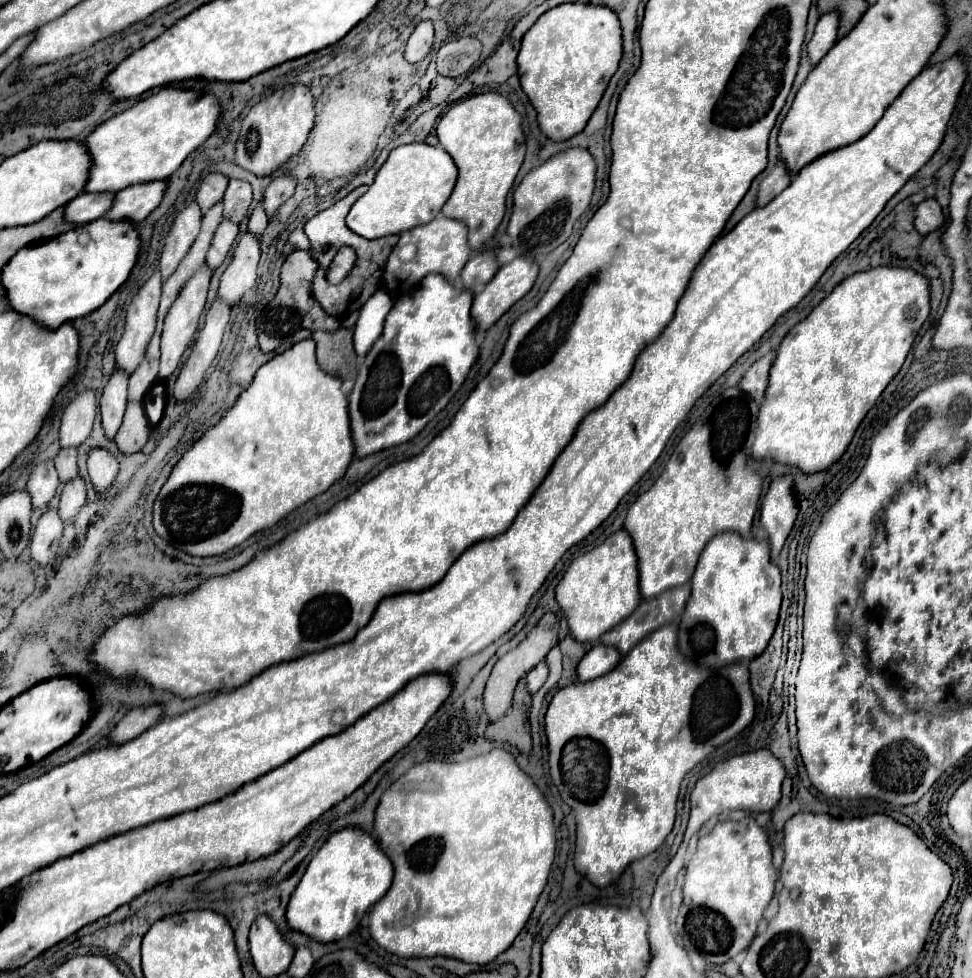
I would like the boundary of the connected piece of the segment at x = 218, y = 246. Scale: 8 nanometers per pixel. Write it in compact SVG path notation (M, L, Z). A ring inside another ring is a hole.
M222 218L218 232L214 234L214 240L210 242L210 248L208 248L208 254L206 254L206 264L212 270L216 270L222 264L222 260L230 252L236 236L238 236L238 224L230 224L230 220Z

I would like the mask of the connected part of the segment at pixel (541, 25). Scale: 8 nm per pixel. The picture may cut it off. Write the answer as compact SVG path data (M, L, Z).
M560 4L538 18L538 22L524 34L518 52L518 76L524 94L538 112L538 126L554 140L568 140L576 136L590 120L590 112L598 106L612 74L622 58L622 30L616 14L606 6L592 4Z

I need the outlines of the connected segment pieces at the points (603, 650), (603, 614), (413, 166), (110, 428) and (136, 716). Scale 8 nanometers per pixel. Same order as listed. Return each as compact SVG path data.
M598 644L598 646L590 648L584 654L584 658L580 660L580 664L578 664L578 680L588 682L588 680L594 680L594 678L600 678L606 672L614 670L618 666L618 662L620 662L620 654L618 654L616 648Z
M620 530L608 536L600 546L578 556L556 586L556 602L568 622L570 636L576 642L594 642L614 624L620 624L640 604L638 566L630 536Z
M424 142L398 146L390 152L388 160L378 170L374 184L368 188L368 192L360 196L350 208L346 216L346 226L358 236L372 240L400 234L420 224L428 224L438 216L440 208L452 194L456 176L456 164L446 150L428 146Z
M114 368L100 400L100 414L102 414L102 426L108 440L114 440L122 416L126 410L126 390L128 390L128 376L122 372L122 368Z
M142 706L142 708L130 710L110 732L110 736L108 736L110 744L118 746L128 740L134 740L134 736L140 736L146 728L154 726L158 722L160 714L162 714L160 706Z

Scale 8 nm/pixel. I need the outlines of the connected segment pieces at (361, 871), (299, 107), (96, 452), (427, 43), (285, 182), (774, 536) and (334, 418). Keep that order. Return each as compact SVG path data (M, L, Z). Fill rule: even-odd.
M346 828L336 832L326 840L326 844L320 848L320 852L312 858L312 862L306 868L306 874L302 876L300 884L292 892L290 904L286 908L286 922L290 930L296 930L316 942L332 944L342 938L346 938L356 926L360 924L362 916L368 912L370 906L374 906L390 888L392 884L392 864L386 858L386 854L380 850L378 842L368 836L366 832L358 828Z
M304 84L284 86L270 96L264 96L242 120L242 130L236 146L236 164L256 176L276 172L292 154L296 154L314 126L314 98Z
M94 448L88 454L88 474L98 492L106 492L118 474L118 460L104 448Z
M432 20L418 22L414 32L408 38L408 44L406 44L406 54L404 54L406 60L412 62L412 64L424 60L432 50L432 38L434 38Z
M278 174L278 176L274 176L270 186L264 192L266 214L274 214L278 210L278 206L294 194L294 188L296 188L294 176L290 176L290 174Z
M790 476L776 478L770 484L760 508L760 524L768 532L772 562L778 560L778 554L794 526L796 514L798 506L792 492L792 478Z
M302 340L298 344L294 344L290 350L286 350L284 354L274 356L270 362L266 362L264 366L258 368L252 384L240 394L240 398L236 400L236 404L222 416L222 420L218 424L214 424L212 428L208 428L200 440L196 440L192 444L192 448L188 452L184 452L184 456L178 460L178 464L172 468L172 474L168 476L166 484L162 486L162 490L158 492L156 500L154 500L154 510L152 510L152 526L156 530L156 534L160 538L164 538L168 544L172 544L176 550L182 550L190 556L218 556L228 552L230 548L238 546L240 542L244 542L248 536L252 536L258 530L264 530L272 524L276 524L282 516L286 516L290 510L298 508L300 504L304 504L306 500L314 498L320 494L320 486L322 492L328 490L336 480L340 480L352 460L352 452L354 446L350 442L350 420L348 420L348 400L342 394L340 386L340 378L336 376L328 376L326 372L322 372L316 364L316 356L314 356L316 344L314 340Z

